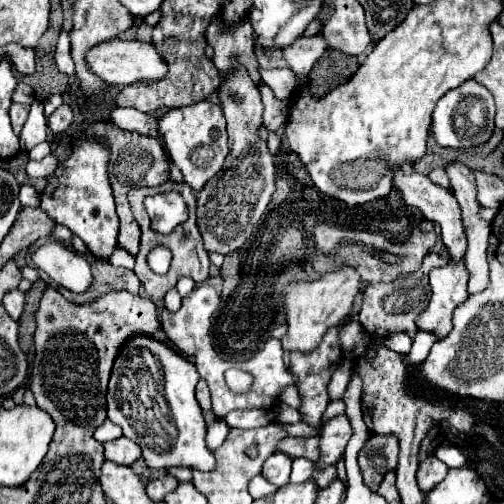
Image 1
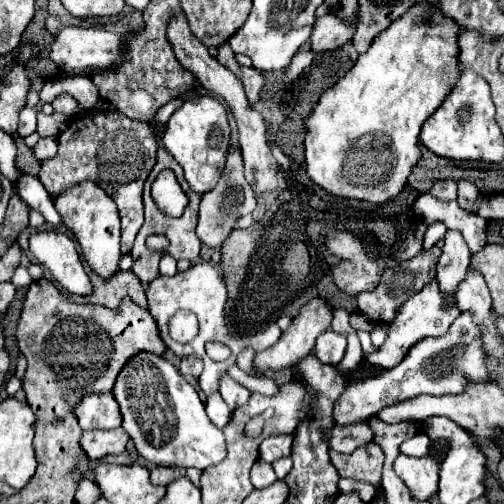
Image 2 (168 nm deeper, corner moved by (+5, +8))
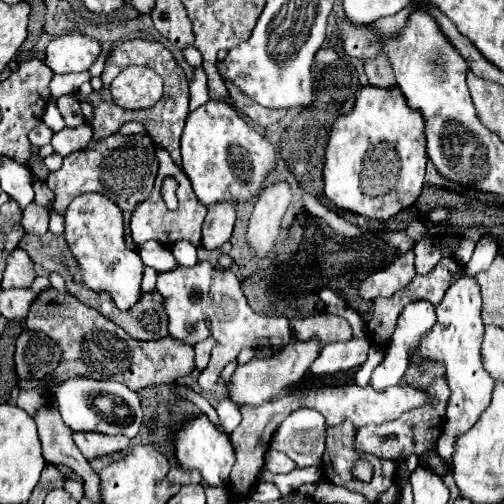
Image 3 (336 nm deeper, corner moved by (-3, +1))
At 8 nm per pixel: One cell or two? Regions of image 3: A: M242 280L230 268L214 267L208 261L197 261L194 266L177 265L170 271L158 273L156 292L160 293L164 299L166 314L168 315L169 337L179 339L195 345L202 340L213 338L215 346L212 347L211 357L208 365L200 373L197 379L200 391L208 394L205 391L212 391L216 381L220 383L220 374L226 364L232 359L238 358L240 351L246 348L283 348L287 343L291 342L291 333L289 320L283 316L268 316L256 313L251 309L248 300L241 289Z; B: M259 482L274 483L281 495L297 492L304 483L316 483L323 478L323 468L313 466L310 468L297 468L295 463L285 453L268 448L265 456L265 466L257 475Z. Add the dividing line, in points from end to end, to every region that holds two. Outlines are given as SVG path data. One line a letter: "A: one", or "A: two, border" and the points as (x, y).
A: one
B: two, border (265, 465), (275, 473), (285, 473), (296, 468)

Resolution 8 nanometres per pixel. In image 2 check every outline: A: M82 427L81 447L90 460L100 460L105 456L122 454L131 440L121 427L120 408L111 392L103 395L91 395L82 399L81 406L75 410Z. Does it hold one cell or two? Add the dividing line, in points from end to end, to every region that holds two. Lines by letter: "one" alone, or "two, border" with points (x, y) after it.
A: two, border (120, 427), (101, 428), (83, 431)

